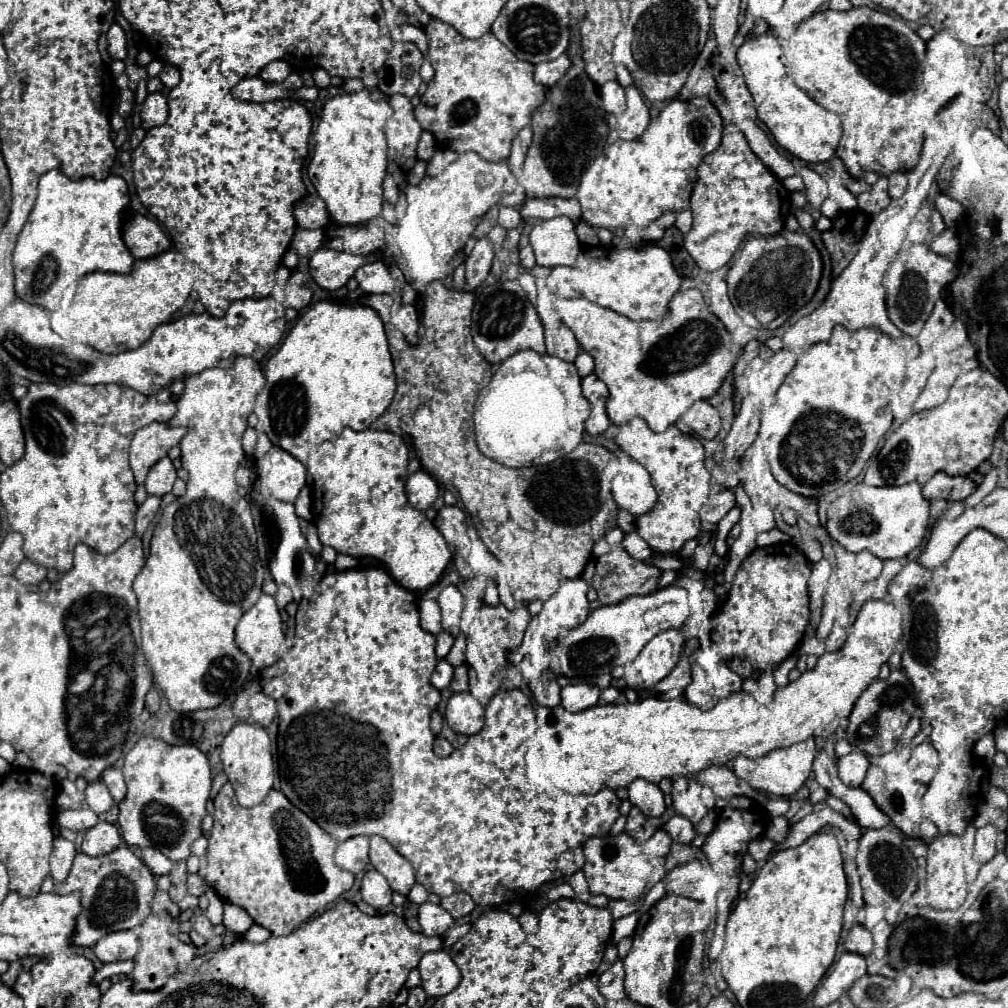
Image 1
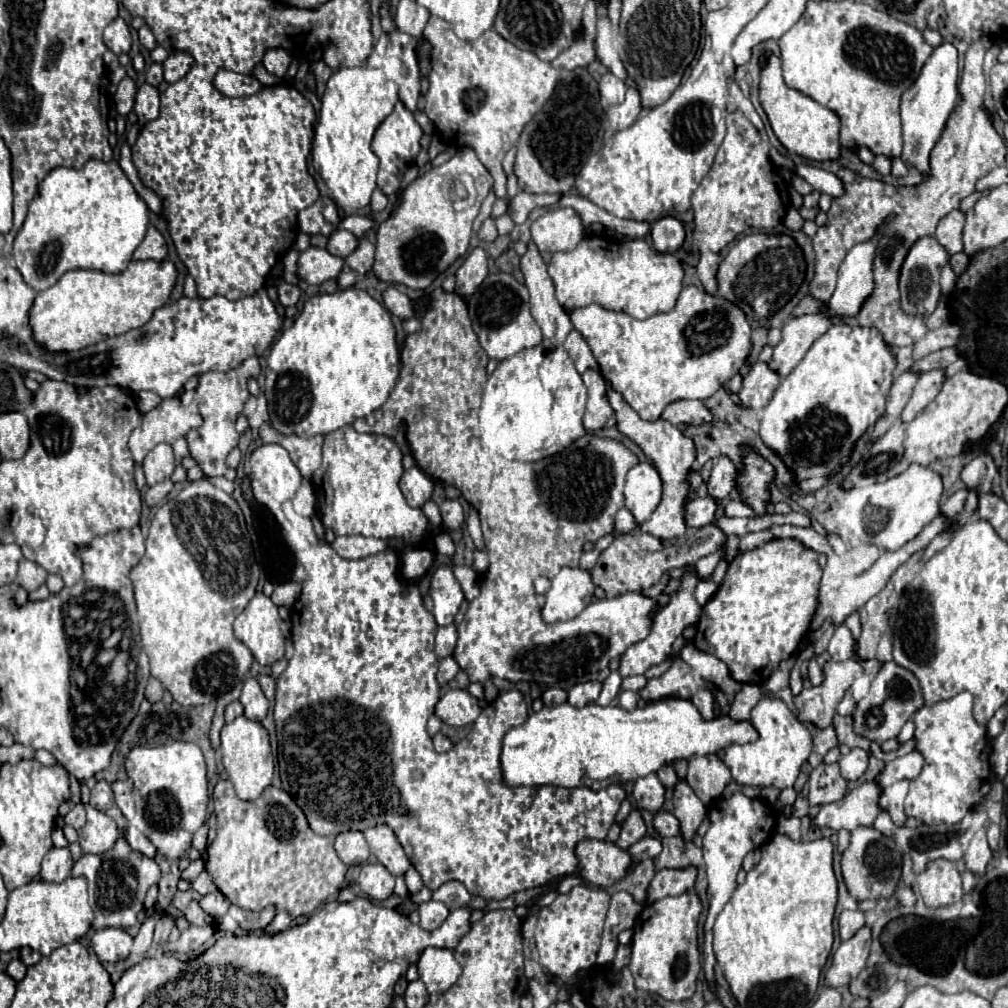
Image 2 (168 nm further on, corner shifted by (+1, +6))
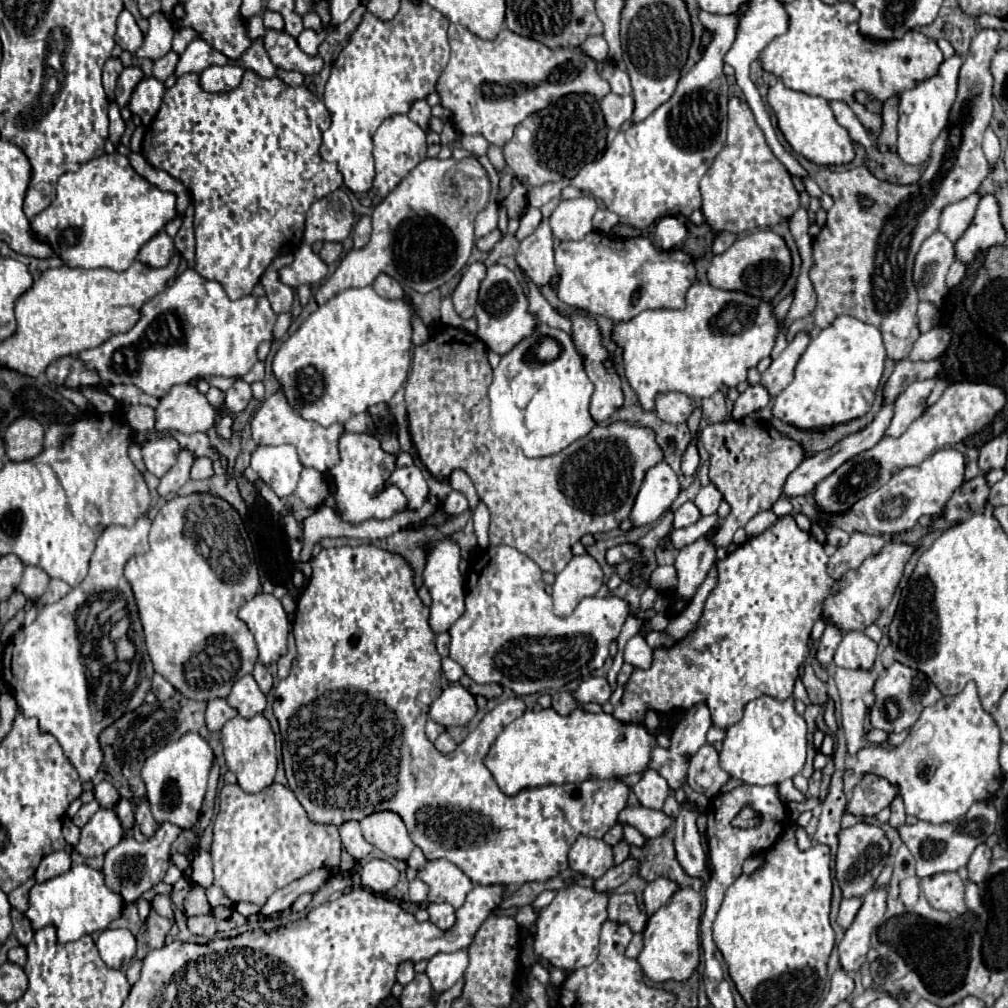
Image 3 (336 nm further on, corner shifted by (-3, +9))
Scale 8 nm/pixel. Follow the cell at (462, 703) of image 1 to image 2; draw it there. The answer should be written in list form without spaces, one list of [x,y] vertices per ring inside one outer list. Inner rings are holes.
[[[447,690],[439,702],[435,704],[435,716],[441,718],[449,726],[467,726],[477,720],[481,708],[477,698],[473,698],[467,690]]]

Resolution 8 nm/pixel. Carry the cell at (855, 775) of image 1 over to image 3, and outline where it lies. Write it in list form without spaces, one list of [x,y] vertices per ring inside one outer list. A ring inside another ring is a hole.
[[[967,683],[967,687],[955,697],[943,697],[935,705],[927,707],[899,747],[891,749],[883,745],[863,747],[855,755],[853,771],[861,775],[875,773],[889,779],[891,783],[899,783],[899,793],[905,799],[905,811],[909,815],[915,815],[917,819],[929,823],[947,823],[963,817],[975,801],[987,801],[995,795],[995,791],[1001,785],[1001,769],[997,761],[999,747],[1001,747],[999,727],[995,719],[987,711],[983,711],[975,683]]]

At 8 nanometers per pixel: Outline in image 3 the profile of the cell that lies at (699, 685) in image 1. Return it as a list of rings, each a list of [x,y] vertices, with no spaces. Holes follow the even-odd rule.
[[[697,703],[679,719],[671,735],[669,749],[661,749],[659,745],[653,747],[649,767],[659,771],[671,789],[679,789],[683,785],[687,775],[687,761],[705,743],[705,735],[711,725],[713,721],[709,707],[705,703]]]

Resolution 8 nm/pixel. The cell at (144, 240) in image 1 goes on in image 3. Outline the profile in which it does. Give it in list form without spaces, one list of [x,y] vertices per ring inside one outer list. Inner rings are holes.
[[[159,231],[153,239],[149,239],[141,247],[137,259],[149,267],[165,267],[173,257],[173,253],[175,253],[173,239],[165,231]]]

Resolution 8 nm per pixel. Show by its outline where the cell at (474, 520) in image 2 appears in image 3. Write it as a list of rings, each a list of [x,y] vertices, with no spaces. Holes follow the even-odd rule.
[[[455,471],[451,477],[449,477],[449,483],[455,491],[461,491],[467,501],[469,501],[469,509],[475,509],[479,505],[479,497],[477,497],[477,491],[469,479],[469,475],[465,471]]]

